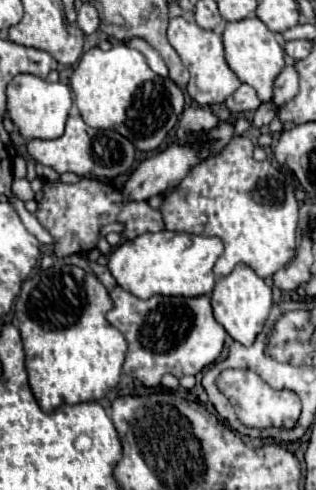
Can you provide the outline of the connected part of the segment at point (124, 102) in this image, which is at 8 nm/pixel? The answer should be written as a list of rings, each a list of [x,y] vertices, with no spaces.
[[[115,43],[109,51],[93,47],[83,53],[71,77],[75,105],[89,127],[115,129],[141,151],[157,149],[183,113],[183,91],[169,79],[159,77],[137,49]]]

